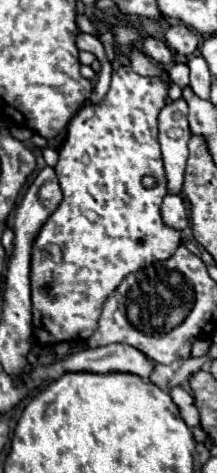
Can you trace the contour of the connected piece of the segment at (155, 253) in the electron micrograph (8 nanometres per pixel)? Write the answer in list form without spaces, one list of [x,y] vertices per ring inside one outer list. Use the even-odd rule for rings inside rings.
[[[119,66],[113,72],[113,80],[109,86],[109,92],[105,94],[105,100],[99,104],[85,104],[69,122],[67,126],[67,140],[59,150],[59,160],[55,164],[55,172],[61,178],[61,188],[63,188],[63,202],[61,206],[49,216],[49,220],[45,222],[45,226],[41,228],[35,244],[33,244],[33,256],[31,256],[31,300],[33,300],[33,336],[39,344],[57,344],[57,342],[81,342],[87,340],[93,330],[97,328],[97,318],[101,314],[101,306],[105,302],[105,298],[109,298],[109,294],[115,290],[115,286],[131,272],[141,270],[141,266],[149,266],[157,260],[163,258],[171,258],[175,248],[181,244],[181,232],[173,230],[169,226],[165,226],[161,222],[161,202],[167,194],[167,186],[165,186],[165,170],[163,170],[163,158],[161,158],[161,146],[159,146],[159,130],[157,130],[157,116],[161,112],[161,108],[167,104],[167,92],[171,86],[171,78],[169,72],[163,70],[159,76],[153,78],[145,78],[139,76],[137,72],[133,72],[129,66]],[[143,176],[153,176],[155,178],[155,186],[153,188],[145,188],[141,184]]]

